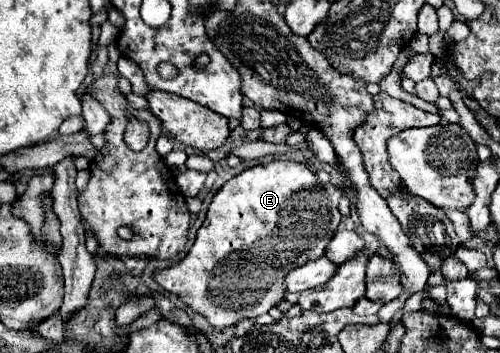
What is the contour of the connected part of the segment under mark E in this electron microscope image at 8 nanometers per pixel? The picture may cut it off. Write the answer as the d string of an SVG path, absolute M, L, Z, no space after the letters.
M271 161L245 169L215 193L189 253L181 261L153 271L153 279L163 291L177 295L195 313L201 313L215 329L233 327L241 319L257 319L285 301L283 277L291 269L319 259L325 253L341 221L337 209L341 197L343 193L337 187L317 185L317 175L297 161Z

